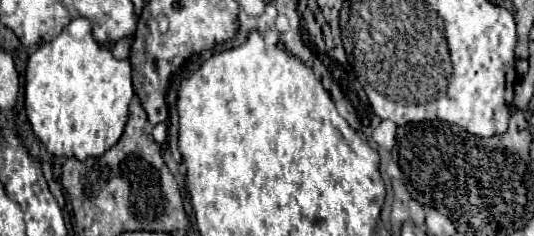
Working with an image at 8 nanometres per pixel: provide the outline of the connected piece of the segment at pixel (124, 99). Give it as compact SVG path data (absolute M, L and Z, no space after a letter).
M77 19L71 21L51 43L37 47L29 55L25 69L25 109L33 133L53 155L77 157L79 161L103 155L111 145L119 141L123 127L127 123L127 107L132 98L133 85L129 57L124 60L115 59L107 47L99 45L93 39L93 31L87 19L83 19L81 25L77 25Z

